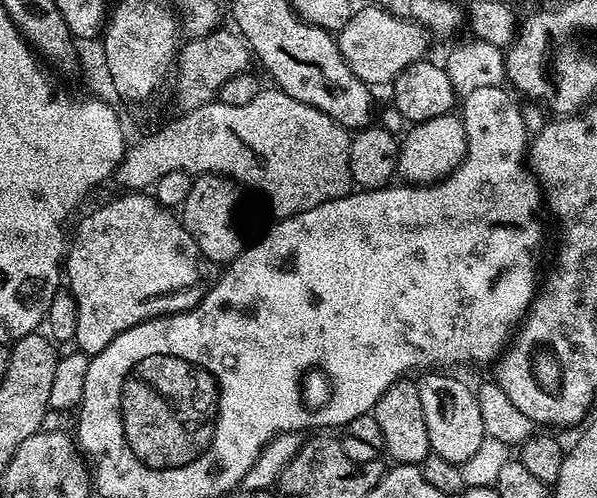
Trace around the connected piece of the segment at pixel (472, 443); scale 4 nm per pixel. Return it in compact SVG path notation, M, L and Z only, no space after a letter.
M427 371L419 377L416 389L418 398L422 398L422 415L426 418L426 434L430 438L431 451L447 462L462 465L482 445L485 434L475 391L452 375L456 374Z

